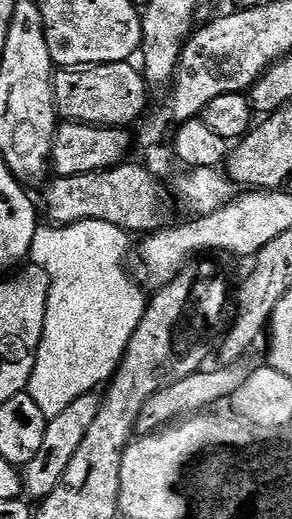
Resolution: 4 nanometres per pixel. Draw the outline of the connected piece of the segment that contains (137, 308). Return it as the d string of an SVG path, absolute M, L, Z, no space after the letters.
M78 221L65 227L55 225L37 226L32 242L30 259L50 277L50 293L46 305L46 321L40 348L36 350L36 360L32 376L26 388L27 394L38 401L38 409L48 420L58 417L70 401L83 395L93 394L96 386L107 384L116 373L120 359L130 345L138 321L142 321L144 310L148 308L145 288L124 268L124 258L128 255L129 232L118 225L106 221Z

